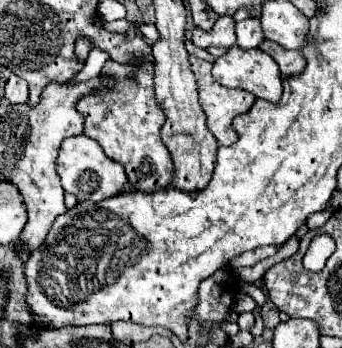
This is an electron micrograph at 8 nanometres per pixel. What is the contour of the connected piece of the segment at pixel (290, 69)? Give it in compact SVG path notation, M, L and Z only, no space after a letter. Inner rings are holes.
M264 40L260 44L260 50L264 50L266 54L270 54L274 58L274 62L280 66L282 78L298 76L306 68L306 58L300 54L300 50L284 50L282 46L278 46L276 42L270 42L270 40Z

